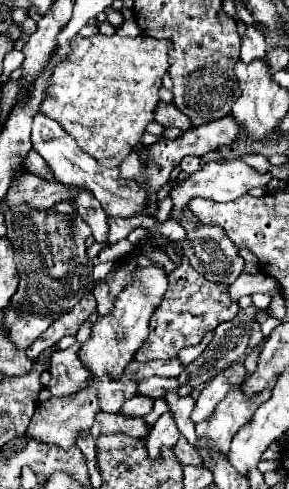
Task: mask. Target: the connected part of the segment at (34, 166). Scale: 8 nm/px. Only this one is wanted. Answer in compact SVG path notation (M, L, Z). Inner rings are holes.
M31 149L31 151L27 153L27 157L25 157L25 165L27 165L27 171L29 171L29 173L41 173L41 177L47 177L47 181L49 181L49 179L55 181L53 173L47 171L47 165L45 165L43 157L39 157L39 153L33 153L33 149Z

